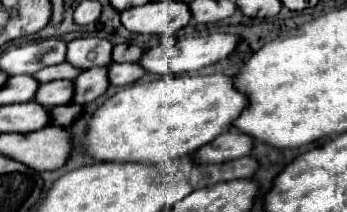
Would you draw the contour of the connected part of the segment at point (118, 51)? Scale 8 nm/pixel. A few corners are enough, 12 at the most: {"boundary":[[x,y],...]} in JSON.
{"boundary":[[117,44],[113,62],[139,62],[143,50],[137,44]]}

